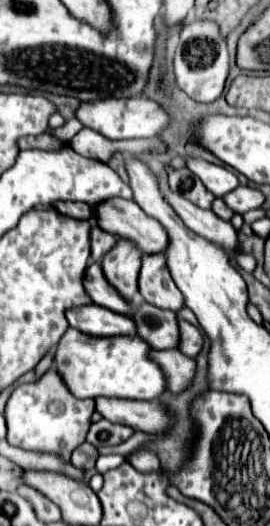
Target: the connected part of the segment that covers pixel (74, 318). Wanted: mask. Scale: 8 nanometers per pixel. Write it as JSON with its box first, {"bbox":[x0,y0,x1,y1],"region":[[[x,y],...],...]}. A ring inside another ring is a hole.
{"bbox":[65,303,137,337],"region":[[[95,303],[83,305],[77,309],[69,309],[65,313],[69,325],[73,329],[79,329],[81,333],[95,335],[95,337],[115,337],[115,335],[137,335],[137,325],[131,317],[113,313],[105,307],[99,307]]]}

